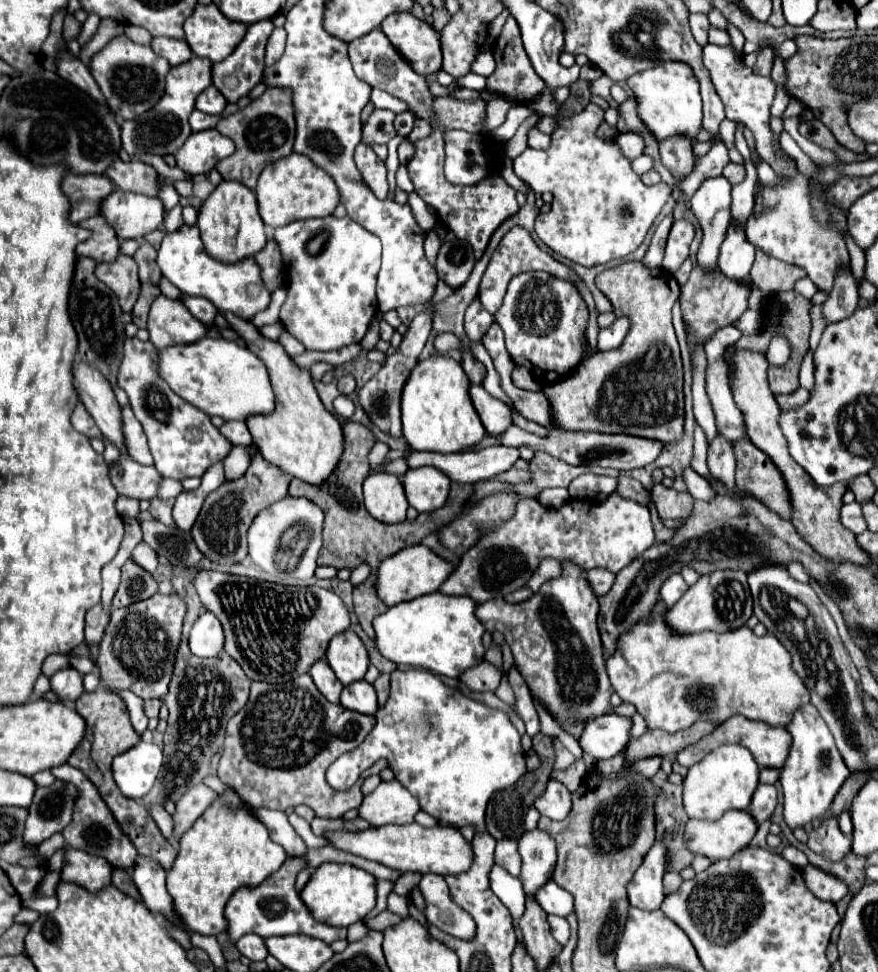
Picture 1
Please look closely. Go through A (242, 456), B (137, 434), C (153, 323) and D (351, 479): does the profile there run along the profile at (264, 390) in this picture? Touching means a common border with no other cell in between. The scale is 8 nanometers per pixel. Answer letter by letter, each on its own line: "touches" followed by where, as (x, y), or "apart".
A: apart
B: apart
C: touches (181, 343)
D: apart

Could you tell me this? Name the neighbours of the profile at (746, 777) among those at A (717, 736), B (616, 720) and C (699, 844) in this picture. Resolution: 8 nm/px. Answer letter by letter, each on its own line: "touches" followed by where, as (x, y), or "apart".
A: touches (731, 743)
B: apart
C: touches (720, 817)

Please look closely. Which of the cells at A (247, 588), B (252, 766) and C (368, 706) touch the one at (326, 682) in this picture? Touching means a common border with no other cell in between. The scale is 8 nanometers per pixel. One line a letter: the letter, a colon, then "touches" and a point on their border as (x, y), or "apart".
A: touches (314, 662)
B: touches (320, 691)
C: touches (340, 694)

